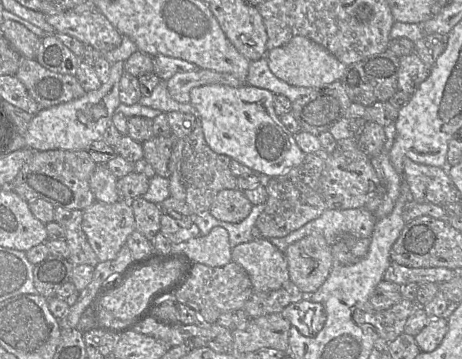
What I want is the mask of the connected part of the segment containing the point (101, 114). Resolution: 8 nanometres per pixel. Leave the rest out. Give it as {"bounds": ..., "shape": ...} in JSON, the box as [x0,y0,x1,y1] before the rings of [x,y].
{"bounds":[24,61,125,150],"shape":[[[125,61],[111,65],[107,80],[97,90],[86,92],[82,97],[41,109],[33,115],[24,139],[26,147],[32,150],[86,150],[94,141],[102,139],[109,126],[112,116],[119,106],[120,79],[123,75]]]}

